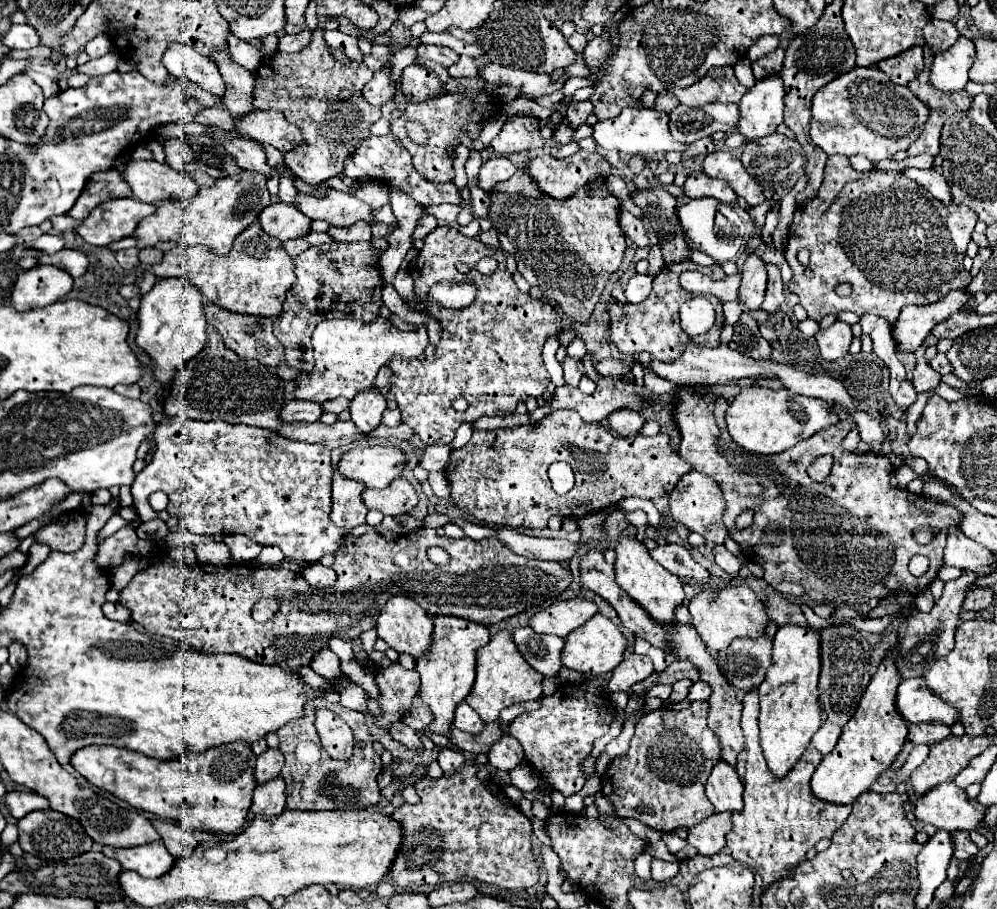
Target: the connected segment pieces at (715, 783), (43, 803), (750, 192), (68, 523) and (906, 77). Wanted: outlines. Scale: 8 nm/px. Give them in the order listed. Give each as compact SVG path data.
M720 760L708 782L706 782L706 796L712 802L716 812L738 812L742 810L742 782L732 766L726 766L724 760Z
M8 792L4 796L4 804L6 804L8 814L16 820L24 818L28 812L48 808L48 800L32 792Z
M718 150L706 156L704 160L704 172L710 178L720 178L726 180L730 184L730 188L744 198L750 206L762 204L766 198L762 194L762 188L748 176L748 172L744 170L742 162L728 150Z
M66 512L50 526L44 526L36 532L36 540L48 544L52 550L72 552L78 550L84 542L84 516L78 512Z
M912 46L912 50L906 50L896 58L888 58L888 62L880 62L878 68L884 70L884 74L892 78L892 82L906 86L912 78L916 78L924 70L922 46Z

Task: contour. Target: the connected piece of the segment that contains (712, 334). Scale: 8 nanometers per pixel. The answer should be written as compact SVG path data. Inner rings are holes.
M710 296L709 299L716 311L714 326L712 326L706 334L695 336L692 340L695 341L695 344L701 346L716 347L720 344L720 330L722 330L722 324L724 324L724 318L722 318L722 304L720 304L720 300L715 296Z

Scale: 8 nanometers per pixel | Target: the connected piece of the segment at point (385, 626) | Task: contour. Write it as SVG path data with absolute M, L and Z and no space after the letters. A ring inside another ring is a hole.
M394 596L378 616L378 636L396 652L420 658L432 644L432 616L412 598Z

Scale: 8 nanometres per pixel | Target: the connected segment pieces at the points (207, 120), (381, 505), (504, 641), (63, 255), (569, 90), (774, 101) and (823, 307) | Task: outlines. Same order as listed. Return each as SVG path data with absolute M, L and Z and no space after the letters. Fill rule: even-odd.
M214 106L214 108L204 108L198 116L196 122L200 122L202 126L214 126L226 132L234 130L234 120L232 116L222 108L222 106Z
M396 478L396 482L384 490L364 490L364 504L380 510L384 516L402 516L418 504L418 494L406 478Z
M500 630L492 636L490 644L478 650L478 668L476 668L476 682L472 686L472 692L466 696L466 702L478 712L482 722L494 722L502 708L512 706L516 702L526 700L538 700L542 696L542 678L520 658L520 652L516 646L512 646L512 634L506 630Z
M60 250L52 256L46 256L42 254L40 256L40 264L52 264L56 268L62 268L66 270L72 278L78 278L82 276L86 270L88 270L88 258L82 254L82 252L76 252L76 250Z
M571 77L564 84L562 91L565 97L571 97L576 90L585 87L591 87L592 80L589 78Z
M764 78L764 82L756 82L738 102L740 118L736 130L746 142L756 142L776 132L784 120L784 94L780 78Z
M830 156L824 170L824 182L816 198L794 212L790 240L784 250L794 274L788 282L788 290L800 298L808 316L818 322L826 314L852 310L856 314L878 314L890 324L896 324L904 304L932 304L944 298L948 290L970 284L972 276L964 270L962 260L976 220L976 214L968 206L940 206L940 202L936 202L920 184L908 180L904 174L892 176L882 170L856 172L852 170L848 158ZM802 248L810 252L808 270L812 276L804 274L804 264L796 258ZM842 282L852 286L852 296L840 298L834 292L834 288Z

